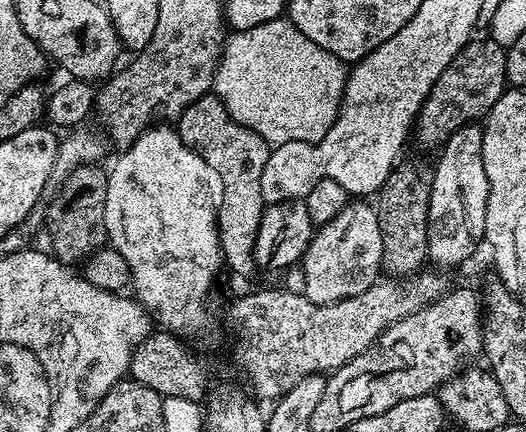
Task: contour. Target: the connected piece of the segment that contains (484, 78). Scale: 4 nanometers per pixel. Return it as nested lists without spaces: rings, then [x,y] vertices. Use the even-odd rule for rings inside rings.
[[[472,39],[461,52],[441,71],[441,79],[433,83],[425,103],[419,109],[419,116],[413,126],[414,136],[419,136],[423,145],[432,151],[438,150],[463,125],[470,125],[486,118],[487,112],[501,99],[508,88],[505,59],[507,50],[496,41]],[[479,117],[479,118],[478,118]]]

